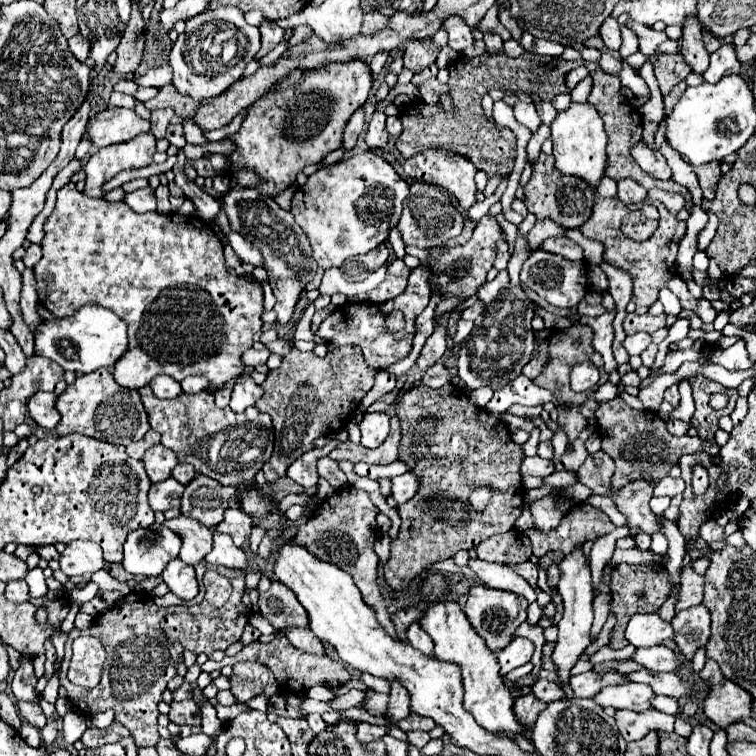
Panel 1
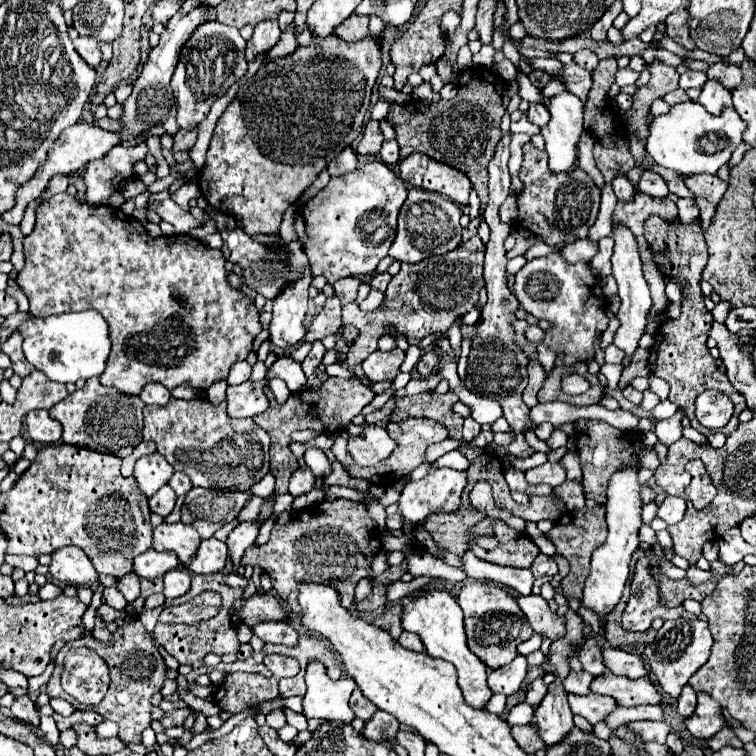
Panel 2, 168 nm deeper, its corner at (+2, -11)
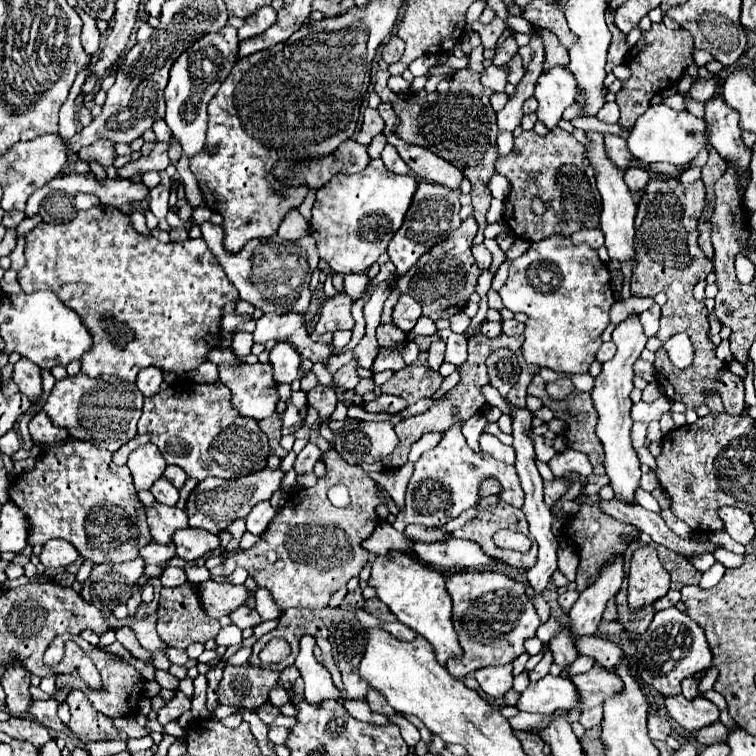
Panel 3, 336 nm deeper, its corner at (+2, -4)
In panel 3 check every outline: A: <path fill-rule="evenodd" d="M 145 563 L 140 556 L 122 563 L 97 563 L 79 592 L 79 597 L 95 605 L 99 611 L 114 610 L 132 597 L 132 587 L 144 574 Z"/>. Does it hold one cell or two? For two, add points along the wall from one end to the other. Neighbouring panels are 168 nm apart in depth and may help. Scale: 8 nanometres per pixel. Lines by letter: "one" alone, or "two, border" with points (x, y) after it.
A: one

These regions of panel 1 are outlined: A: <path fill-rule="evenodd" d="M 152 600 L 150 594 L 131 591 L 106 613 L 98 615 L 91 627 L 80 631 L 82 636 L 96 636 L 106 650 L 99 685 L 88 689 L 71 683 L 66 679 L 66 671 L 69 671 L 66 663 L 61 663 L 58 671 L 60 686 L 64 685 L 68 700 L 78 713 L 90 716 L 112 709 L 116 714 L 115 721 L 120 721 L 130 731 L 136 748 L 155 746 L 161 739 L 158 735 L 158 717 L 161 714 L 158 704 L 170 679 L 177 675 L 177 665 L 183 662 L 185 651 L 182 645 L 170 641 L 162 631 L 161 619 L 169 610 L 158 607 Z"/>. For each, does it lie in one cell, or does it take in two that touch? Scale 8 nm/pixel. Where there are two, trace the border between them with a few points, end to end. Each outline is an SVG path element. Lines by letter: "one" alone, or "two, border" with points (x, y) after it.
A: one

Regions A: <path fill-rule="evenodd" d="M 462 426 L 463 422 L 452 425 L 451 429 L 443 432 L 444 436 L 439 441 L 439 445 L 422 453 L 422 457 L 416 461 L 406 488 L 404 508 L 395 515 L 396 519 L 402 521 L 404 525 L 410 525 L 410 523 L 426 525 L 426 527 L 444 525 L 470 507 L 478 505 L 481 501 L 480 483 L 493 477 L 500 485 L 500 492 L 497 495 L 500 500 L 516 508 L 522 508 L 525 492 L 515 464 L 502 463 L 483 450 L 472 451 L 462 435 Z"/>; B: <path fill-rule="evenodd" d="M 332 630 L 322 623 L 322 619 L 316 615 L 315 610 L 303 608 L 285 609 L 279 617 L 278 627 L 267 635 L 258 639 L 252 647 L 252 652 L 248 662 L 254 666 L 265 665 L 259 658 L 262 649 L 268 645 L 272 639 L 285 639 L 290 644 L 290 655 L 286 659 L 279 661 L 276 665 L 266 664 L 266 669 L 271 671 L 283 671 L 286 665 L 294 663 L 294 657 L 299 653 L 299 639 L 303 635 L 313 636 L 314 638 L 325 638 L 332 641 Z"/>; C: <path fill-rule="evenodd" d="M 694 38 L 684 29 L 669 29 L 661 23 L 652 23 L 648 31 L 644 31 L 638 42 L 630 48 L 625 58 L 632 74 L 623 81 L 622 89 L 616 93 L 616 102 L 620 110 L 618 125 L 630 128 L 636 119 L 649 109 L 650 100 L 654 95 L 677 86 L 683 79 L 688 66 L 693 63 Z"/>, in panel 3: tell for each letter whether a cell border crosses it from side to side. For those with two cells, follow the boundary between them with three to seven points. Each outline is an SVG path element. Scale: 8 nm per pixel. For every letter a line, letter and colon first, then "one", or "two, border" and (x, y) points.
A: one
B: one
C: one

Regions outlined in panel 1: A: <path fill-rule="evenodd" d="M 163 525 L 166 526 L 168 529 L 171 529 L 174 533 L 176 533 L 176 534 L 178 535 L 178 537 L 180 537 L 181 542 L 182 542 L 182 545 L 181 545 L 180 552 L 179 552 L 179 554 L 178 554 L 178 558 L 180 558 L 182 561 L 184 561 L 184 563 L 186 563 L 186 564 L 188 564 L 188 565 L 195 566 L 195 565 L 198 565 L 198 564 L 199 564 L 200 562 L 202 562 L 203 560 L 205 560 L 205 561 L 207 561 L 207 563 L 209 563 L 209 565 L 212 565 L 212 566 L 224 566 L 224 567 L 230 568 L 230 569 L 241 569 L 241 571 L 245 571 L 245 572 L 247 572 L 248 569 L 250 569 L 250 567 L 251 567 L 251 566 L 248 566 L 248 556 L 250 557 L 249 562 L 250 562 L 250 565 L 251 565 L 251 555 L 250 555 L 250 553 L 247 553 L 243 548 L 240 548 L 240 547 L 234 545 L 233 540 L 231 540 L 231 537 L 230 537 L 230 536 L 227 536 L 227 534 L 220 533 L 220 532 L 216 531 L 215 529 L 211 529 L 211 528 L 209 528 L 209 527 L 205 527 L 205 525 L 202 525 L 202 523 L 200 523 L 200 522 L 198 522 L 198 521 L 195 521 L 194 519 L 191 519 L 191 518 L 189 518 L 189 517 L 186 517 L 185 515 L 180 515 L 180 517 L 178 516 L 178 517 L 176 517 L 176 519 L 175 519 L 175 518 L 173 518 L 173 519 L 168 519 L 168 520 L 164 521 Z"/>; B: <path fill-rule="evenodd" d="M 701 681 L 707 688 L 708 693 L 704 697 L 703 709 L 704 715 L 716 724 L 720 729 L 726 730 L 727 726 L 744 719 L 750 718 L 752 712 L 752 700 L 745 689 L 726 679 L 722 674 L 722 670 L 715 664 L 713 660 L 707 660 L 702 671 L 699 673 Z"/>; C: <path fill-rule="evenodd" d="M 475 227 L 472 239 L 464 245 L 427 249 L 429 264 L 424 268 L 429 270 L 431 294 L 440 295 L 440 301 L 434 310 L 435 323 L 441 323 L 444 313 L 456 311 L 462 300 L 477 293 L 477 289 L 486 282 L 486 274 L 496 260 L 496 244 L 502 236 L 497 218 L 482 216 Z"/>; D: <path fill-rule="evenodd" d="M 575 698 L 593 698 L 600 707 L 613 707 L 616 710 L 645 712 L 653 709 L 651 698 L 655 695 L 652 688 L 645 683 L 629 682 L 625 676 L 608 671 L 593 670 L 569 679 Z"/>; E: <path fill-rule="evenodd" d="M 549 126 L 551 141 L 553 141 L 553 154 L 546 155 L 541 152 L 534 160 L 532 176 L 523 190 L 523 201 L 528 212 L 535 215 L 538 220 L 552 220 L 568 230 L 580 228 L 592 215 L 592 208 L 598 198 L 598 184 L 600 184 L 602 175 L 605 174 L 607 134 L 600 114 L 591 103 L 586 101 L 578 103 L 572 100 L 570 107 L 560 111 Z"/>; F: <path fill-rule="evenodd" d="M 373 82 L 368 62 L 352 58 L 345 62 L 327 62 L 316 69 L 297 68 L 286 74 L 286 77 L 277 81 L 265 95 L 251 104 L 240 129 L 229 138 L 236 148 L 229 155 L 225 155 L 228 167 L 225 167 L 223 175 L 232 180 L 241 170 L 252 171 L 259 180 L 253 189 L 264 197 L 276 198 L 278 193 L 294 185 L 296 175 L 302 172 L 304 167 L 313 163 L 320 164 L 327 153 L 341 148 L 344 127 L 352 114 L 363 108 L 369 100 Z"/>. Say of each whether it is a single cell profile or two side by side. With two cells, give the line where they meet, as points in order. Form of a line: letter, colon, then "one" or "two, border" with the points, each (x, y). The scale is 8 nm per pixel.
A: two, border (212, 529), (211, 548), (205, 555), (205, 559)
B: one
C: one
D: two, border (627, 681), (602, 687), (593, 695), (593, 698)
E: two, border (553, 154), (554, 166), (559, 171), (582, 178), (596, 190)
F: one

